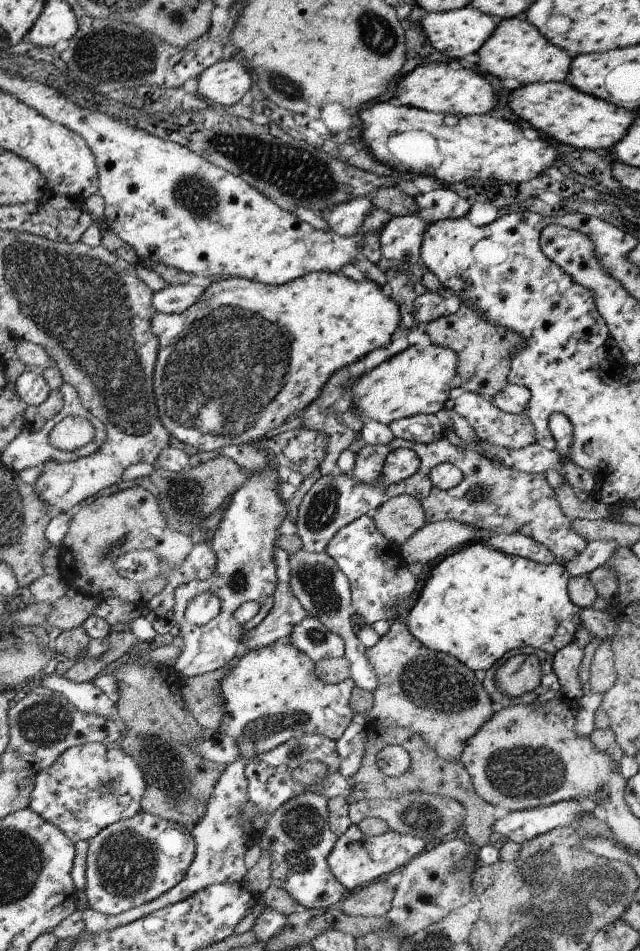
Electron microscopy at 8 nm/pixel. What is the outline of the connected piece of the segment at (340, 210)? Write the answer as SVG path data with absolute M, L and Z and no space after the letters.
M358 197L343 205L336 205L331 213L322 213L320 216L338 236L351 237L361 230L374 208L370 198Z

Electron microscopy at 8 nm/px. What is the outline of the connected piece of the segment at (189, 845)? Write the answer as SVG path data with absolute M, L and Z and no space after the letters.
M144 810L134 818L107 827L90 841L85 891L88 893L91 907L111 917L154 902L170 892L187 877L197 855L197 840L191 830Z

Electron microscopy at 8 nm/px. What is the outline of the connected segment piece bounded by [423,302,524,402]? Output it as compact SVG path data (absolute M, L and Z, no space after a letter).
M464 302L456 312L429 322L423 330L428 333L433 345L451 348L458 355L460 387L483 395L490 402L507 385L511 356L524 342L516 331L491 325L476 307Z

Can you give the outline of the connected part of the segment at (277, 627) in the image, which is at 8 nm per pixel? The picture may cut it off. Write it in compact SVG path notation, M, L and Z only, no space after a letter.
M277 545L275 546L275 565L278 567L278 585L274 592L274 606L262 624L244 631L239 636L238 648L242 653L273 645L276 641L286 640L293 626L308 616L290 588L289 555Z

